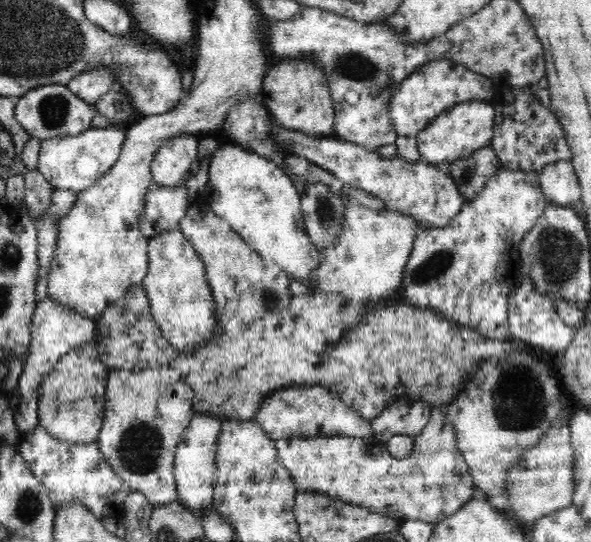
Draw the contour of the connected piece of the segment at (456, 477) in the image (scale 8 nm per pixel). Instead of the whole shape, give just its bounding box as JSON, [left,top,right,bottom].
[276,406,477,524]

